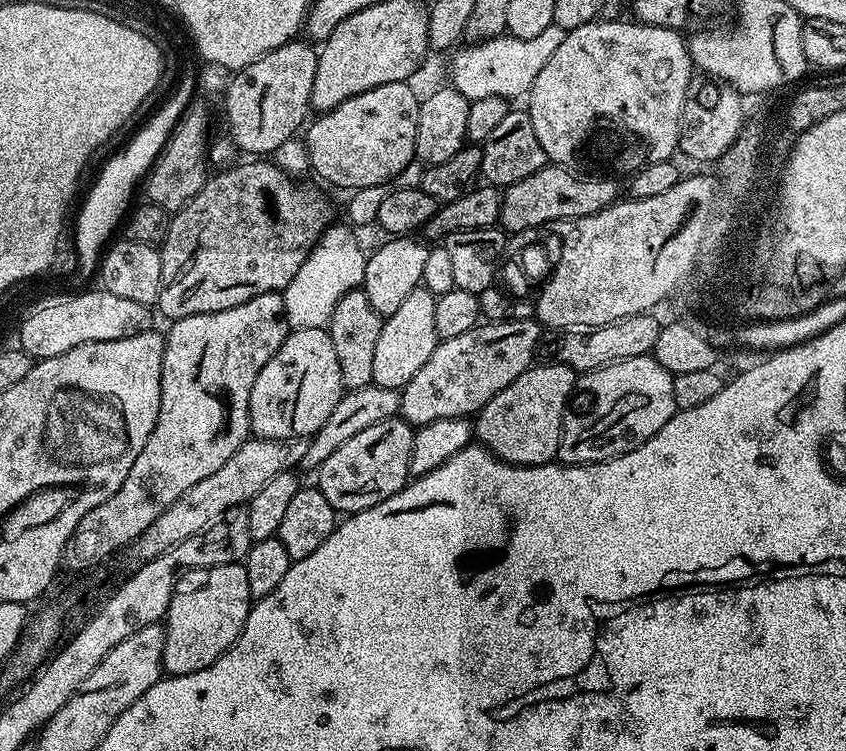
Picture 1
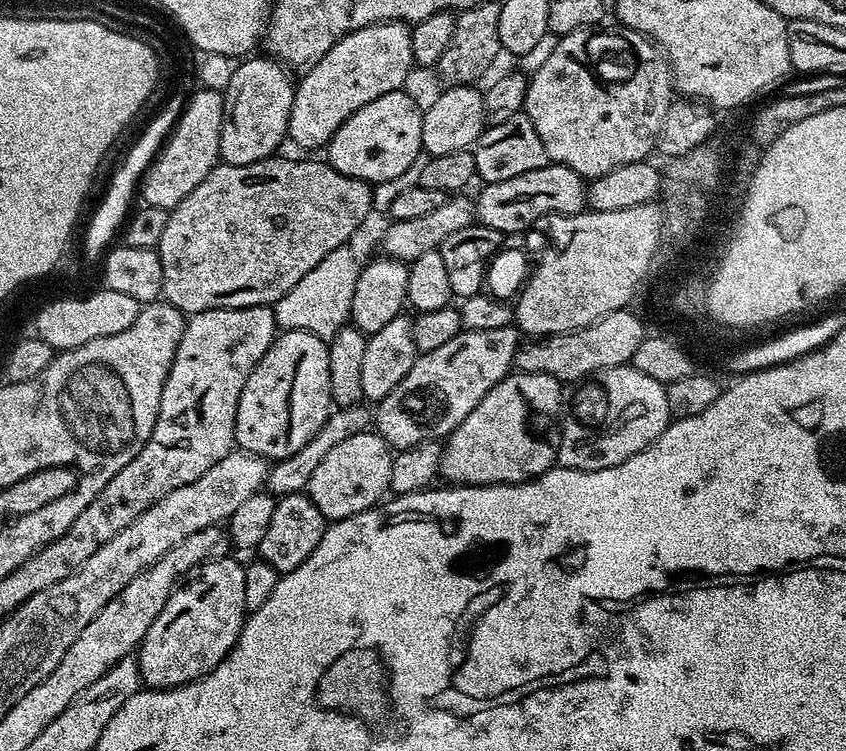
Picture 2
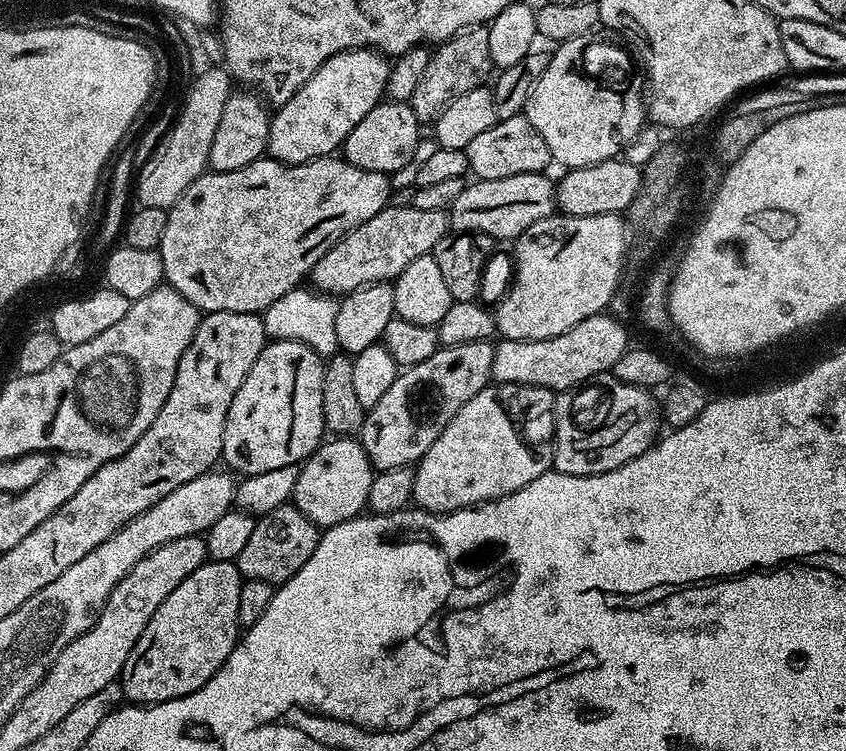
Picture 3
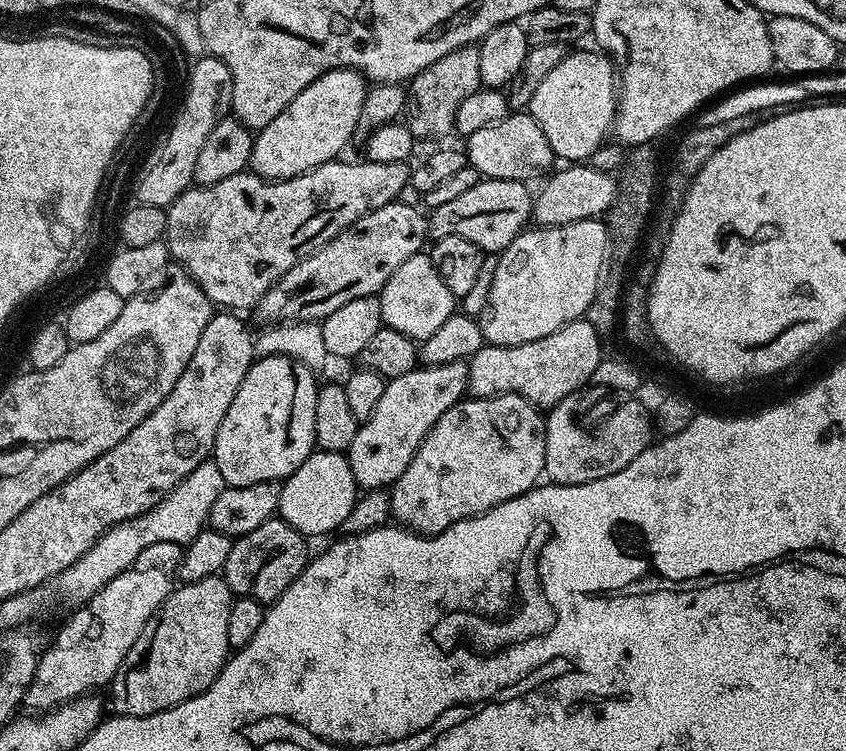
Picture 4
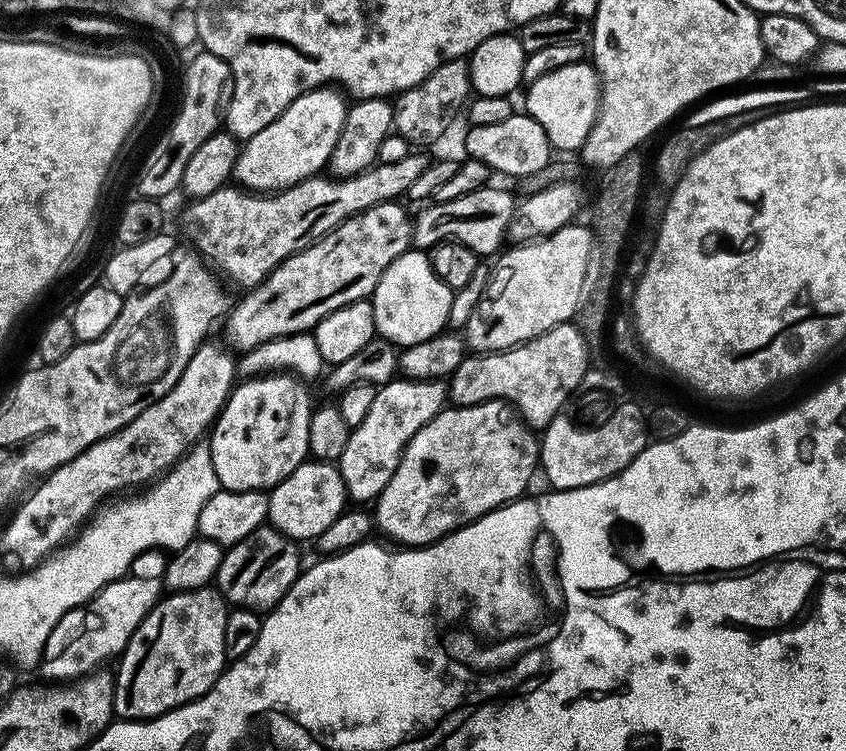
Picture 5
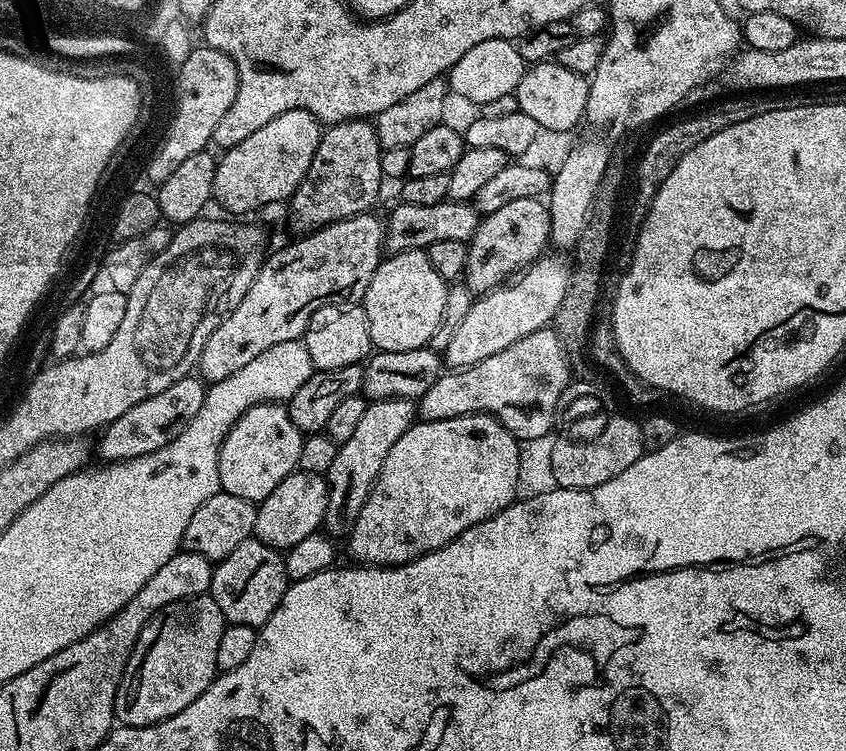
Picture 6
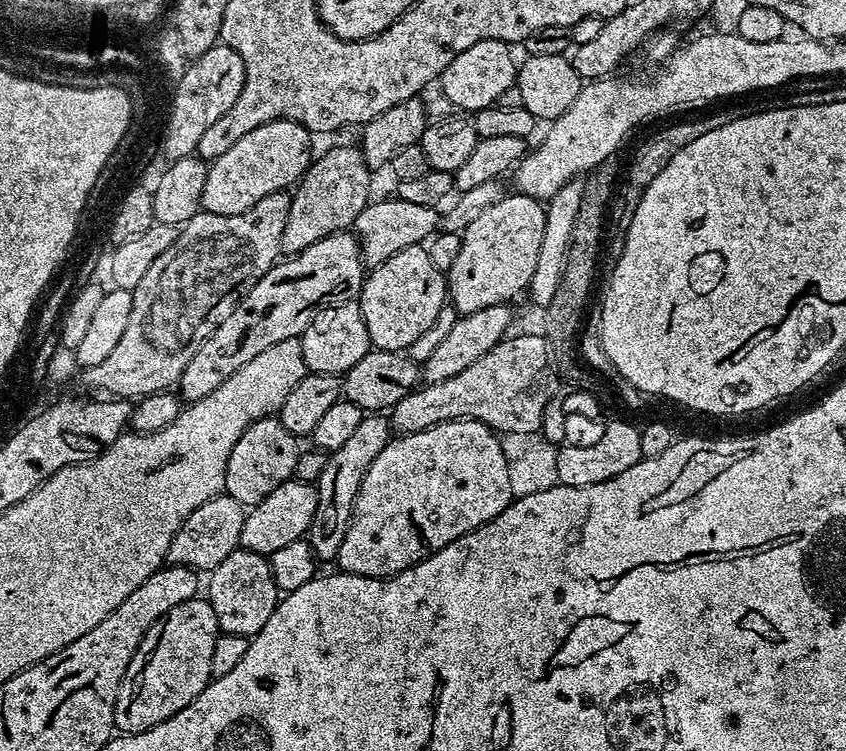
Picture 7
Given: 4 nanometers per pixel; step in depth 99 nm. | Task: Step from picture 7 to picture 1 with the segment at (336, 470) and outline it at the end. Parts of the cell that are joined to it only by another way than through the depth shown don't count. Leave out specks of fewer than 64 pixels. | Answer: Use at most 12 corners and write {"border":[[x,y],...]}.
{"border":[[535,319],[440,340],[400,392],[413,426],[471,417],[533,367]]}

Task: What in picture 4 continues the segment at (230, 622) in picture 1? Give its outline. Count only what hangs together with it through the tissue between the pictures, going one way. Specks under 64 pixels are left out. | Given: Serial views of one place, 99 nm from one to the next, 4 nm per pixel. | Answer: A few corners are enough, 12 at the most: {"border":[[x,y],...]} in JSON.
{"border":[[181,583],[128,655],[127,715],[200,696],[230,655],[234,593]]}

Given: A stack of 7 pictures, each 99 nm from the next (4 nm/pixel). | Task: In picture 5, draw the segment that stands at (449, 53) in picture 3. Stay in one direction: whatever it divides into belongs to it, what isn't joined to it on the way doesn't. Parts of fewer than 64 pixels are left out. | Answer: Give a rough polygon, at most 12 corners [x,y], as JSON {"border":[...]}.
{"border":[[445,60],[392,104],[395,135],[436,140],[470,96],[468,60]]}

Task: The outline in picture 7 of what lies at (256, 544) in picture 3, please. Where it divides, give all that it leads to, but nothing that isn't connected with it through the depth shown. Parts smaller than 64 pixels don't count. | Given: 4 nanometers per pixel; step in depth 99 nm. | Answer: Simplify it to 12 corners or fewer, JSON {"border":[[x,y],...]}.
{"border":[[237,548],[207,577],[221,633],[249,638],[278,603],[269,557]]}

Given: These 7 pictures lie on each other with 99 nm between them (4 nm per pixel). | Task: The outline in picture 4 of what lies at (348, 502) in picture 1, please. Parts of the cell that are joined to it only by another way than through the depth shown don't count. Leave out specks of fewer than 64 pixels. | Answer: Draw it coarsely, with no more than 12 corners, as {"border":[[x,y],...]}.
{"border":[[313,450],[280,484],[279,519],[306,538],[343,529],[358,485]]}

